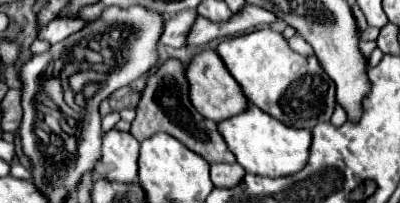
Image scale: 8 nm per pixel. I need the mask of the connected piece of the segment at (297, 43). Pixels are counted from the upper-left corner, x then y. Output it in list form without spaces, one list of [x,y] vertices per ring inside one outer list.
[[[293,35],[293,37],[289,39],[289,47],[291,47],[293,51],[301,53],[301,55],[311,55],[311,53],[313,53],[313,49],[309,47],[309,43],[307,43],[305,39],[301,39],[299,35]]]

